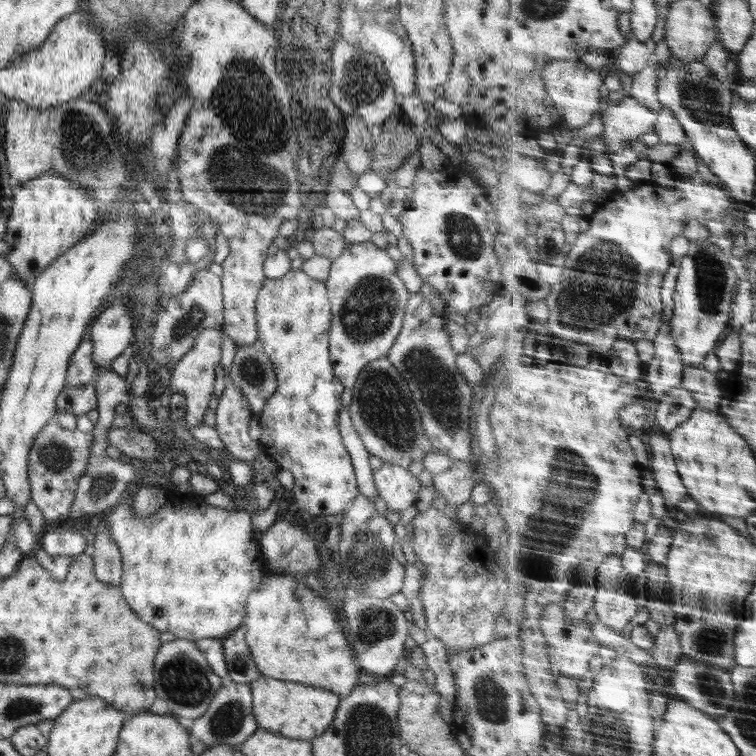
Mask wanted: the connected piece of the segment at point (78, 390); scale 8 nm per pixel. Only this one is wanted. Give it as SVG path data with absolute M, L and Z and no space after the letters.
M94 380L82 386L67 386L56 398L56 405L56 410L72 412L76 416L97 409L98 397Z

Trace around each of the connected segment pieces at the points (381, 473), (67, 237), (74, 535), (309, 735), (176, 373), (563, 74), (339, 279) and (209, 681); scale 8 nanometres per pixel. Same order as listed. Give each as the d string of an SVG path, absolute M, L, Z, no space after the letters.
M383 462L381 468L374 470L373 477L377 494L385 500L388 510L401 514L416 504L421 484L407 468Z
M44 172L33 180L14 184L13 192L13 204L4 234L4 241L12 250L3 258L10 261L18 279L30 283L36 274L68 251L94 226L96 203L89 190L61 178L58 172Z
M67 524L62 532L57 532L47 528L39 537L42 549L46 549L46 554L76 556L86 550L86 538L80 533L79 529Z
M264 675L249 685L252 689L252 711L258 729L266 729L290 739L310 741L320 736L334 721L336 708L341 701L340 695L334 695L332 691Z
M220 327L204 328L200 332L200 336L196 338L194 346L190 348L190 352L186 352L169 370L171 374L169 386L172 388L172 392L184 396L186 401L186 414L184 414L182 422L196 442L210 446L210 448L225 448L215 427L203 423L204 414L206 414L214 391L215 368L221 358L222 332Z
M556 60L545 68L543 79L569 129L582 129L588 126L596 118L597 112L601 111L600 86L604 86L605 78L600 77L600 70L591 68L580 60Z
M372 241L361 244L346 242L342 253L331 262L325 285L332 315L329 349L333 371L345 388L352 389L366 364L388 356L401 331L405 308L411 294L397 275L397 262L390 258L386 249L378 248Z
M175 639L172 642L166 642L159 647L156 659L154 659L154 692L157 699L150 706L148 712L174 715L183 722L202 717L210 706L210 702L214 700L214 695L221 687L220 679L206 662L204 654L198 651L196 641Z

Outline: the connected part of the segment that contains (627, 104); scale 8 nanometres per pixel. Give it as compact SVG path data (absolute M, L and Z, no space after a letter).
M628 96L622 101L617 102L614 97L612 106L609 106L601 112L602 123L605 131L603 132L604 141L607 147L604 152L614 154L614 152L624 152L632 148L634 140L640 141L646 134L656 131L659 122L659 114L644 104L641 104L637 98Z

